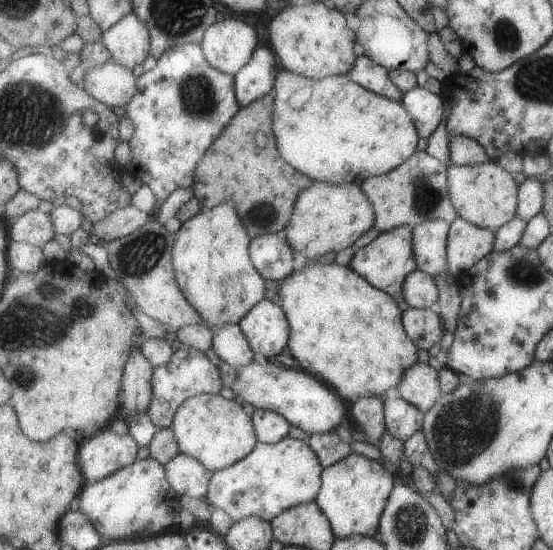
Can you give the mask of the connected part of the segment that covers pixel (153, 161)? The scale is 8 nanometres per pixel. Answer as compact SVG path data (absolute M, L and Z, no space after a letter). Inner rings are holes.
M201 44L169 49L156 62L153 69L139 75L137 93L127 105L126 115L135 123L135 135L128 142L133 171L156 198L165 202L177 189L197 188L196 171L200 162L242 106L236 95L235 76L212 67Z

